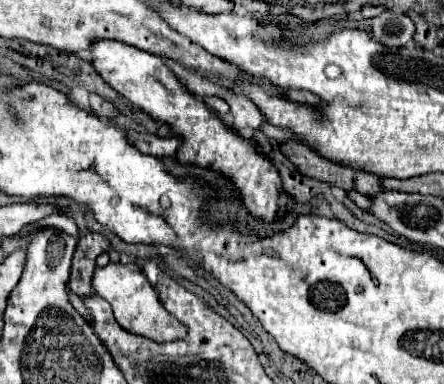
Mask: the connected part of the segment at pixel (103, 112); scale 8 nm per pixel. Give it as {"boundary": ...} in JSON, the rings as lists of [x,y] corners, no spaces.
{"boundary":[[[90,94],[90,108],[92,108],[92,112],[98,116],[98,118],[114,118],[116,114],[118,114],[118,110],[108,102],[108,100],[104,100],[102,96],[98,96],[98,94]]]}

